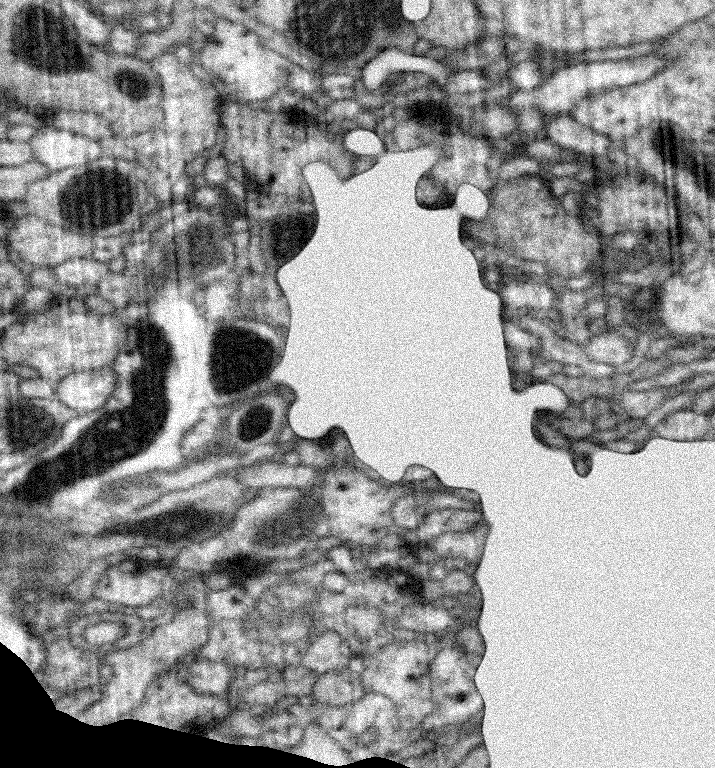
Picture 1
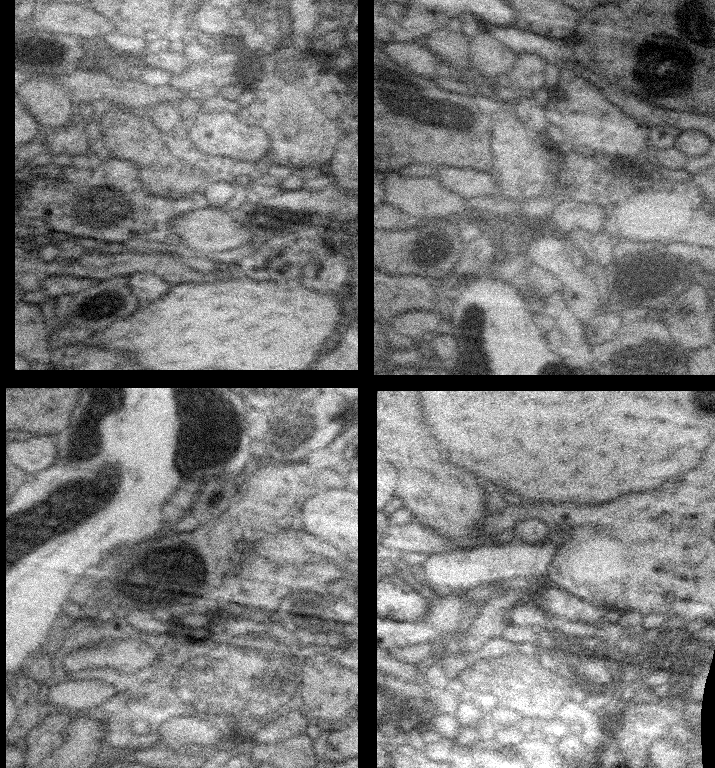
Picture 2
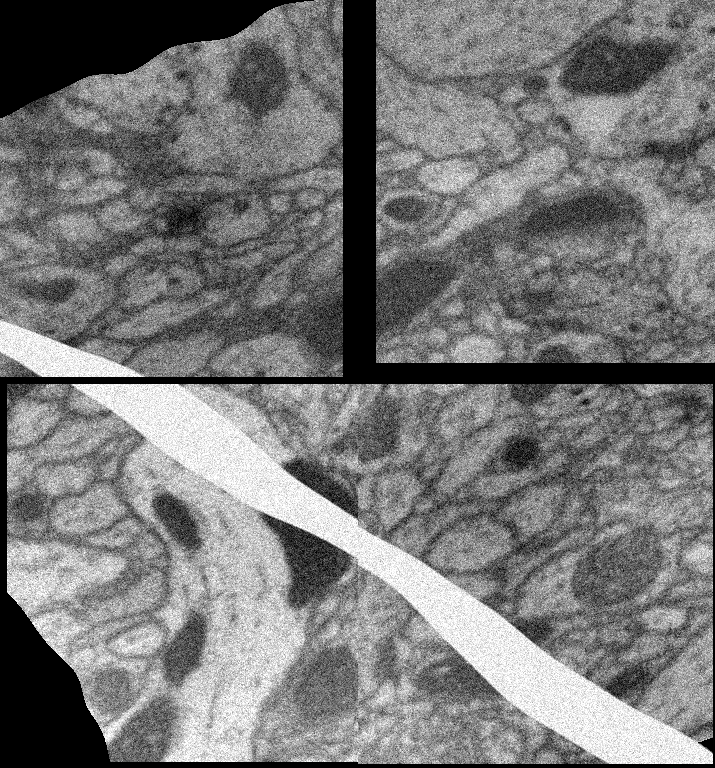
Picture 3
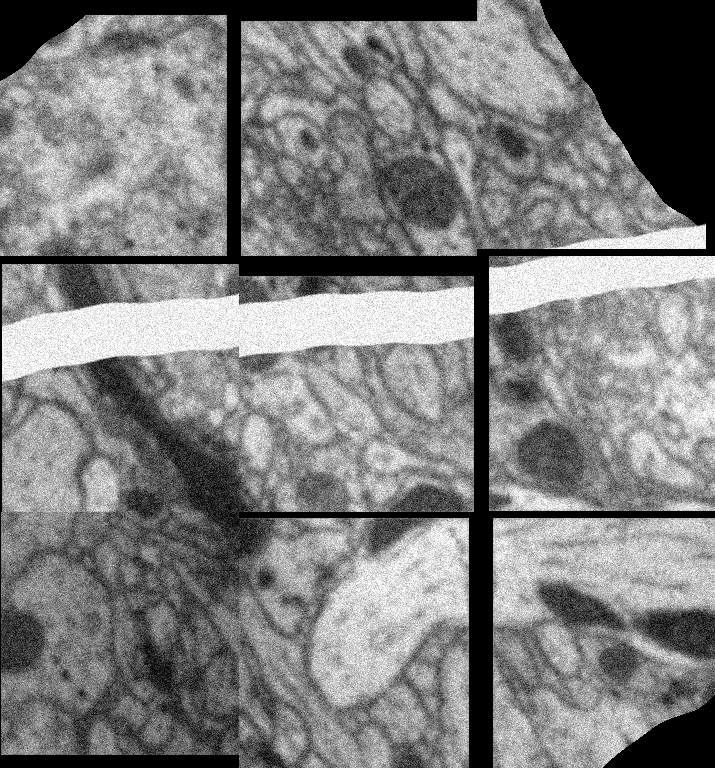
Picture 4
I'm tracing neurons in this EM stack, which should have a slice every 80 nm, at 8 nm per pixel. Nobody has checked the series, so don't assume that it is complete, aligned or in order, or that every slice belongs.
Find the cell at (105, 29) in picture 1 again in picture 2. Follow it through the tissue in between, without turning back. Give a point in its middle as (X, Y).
(414, 55)

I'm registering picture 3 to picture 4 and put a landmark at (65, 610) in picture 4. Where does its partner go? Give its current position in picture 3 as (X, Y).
(277, 136)

